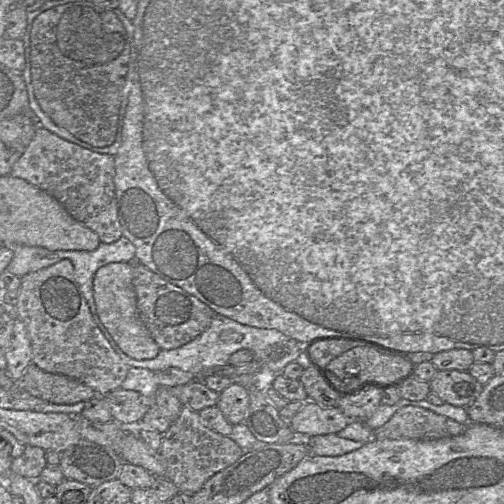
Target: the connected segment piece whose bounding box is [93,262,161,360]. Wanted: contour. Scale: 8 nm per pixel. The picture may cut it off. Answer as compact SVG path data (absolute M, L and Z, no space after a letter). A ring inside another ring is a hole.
M127 262L109 263L97 270L93 280L96 310L101 322L127 356L135 360L153 359L161 349L139 316L132 271L133 265Z

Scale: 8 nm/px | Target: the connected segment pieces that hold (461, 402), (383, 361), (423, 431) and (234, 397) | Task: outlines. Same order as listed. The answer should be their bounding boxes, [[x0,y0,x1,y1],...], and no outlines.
[[430,371,483,407],[325,344,409,384],[371,406,466,440],[217,383,249,424]]

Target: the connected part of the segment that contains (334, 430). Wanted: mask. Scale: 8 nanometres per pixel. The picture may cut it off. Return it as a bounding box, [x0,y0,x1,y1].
[289,401,350,440]

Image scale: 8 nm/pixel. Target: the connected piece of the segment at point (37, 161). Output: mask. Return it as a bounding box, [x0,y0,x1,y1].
[10,126,122,243]

